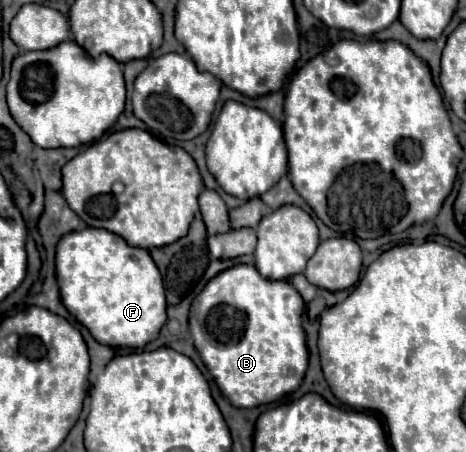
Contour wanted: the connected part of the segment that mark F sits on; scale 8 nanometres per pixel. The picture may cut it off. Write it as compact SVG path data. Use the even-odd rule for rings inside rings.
M85 228L65 234L57 244L57 282L65 308L91 332L91 336L111 348L143 348L159 336L167 320L163 280L149 252L129 246L121 236L103 228Z

